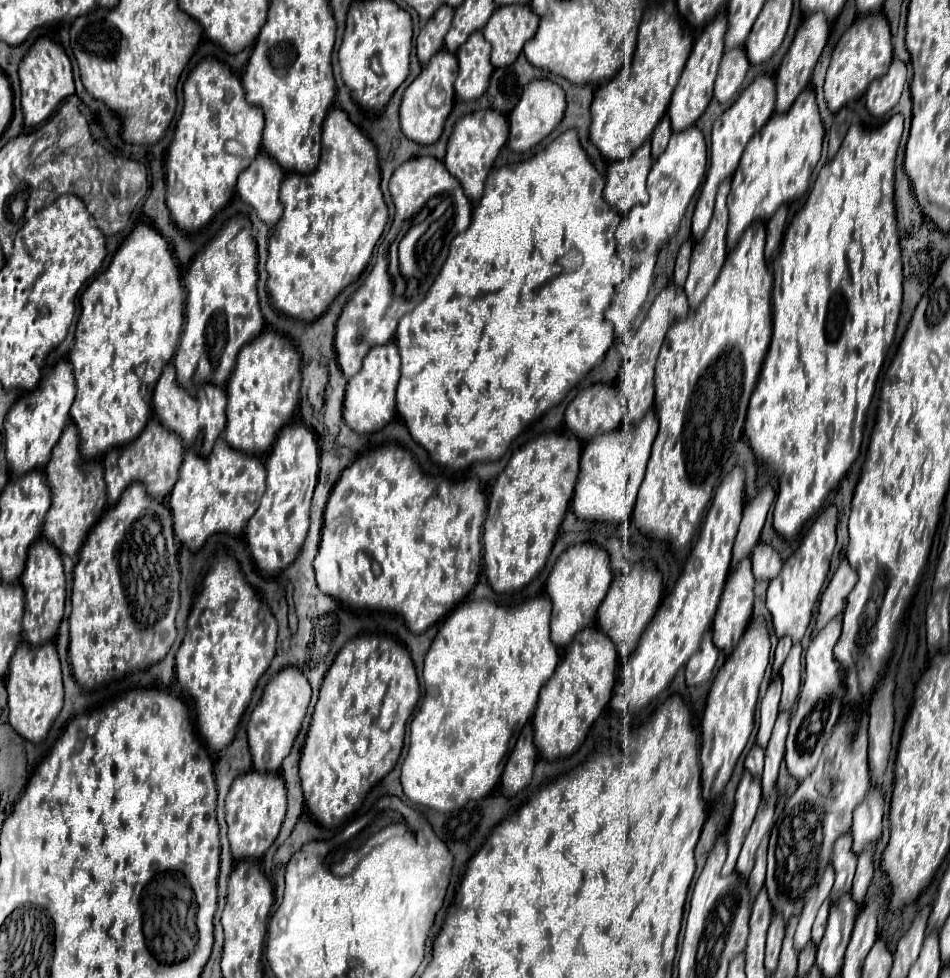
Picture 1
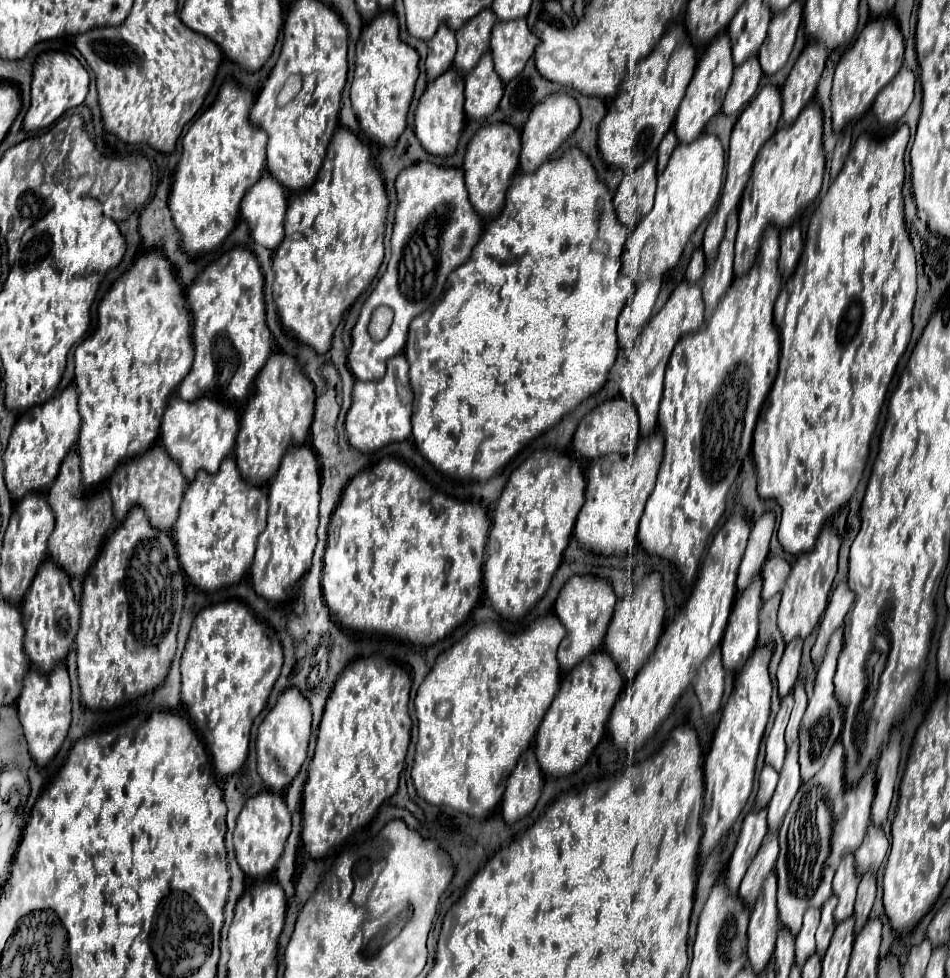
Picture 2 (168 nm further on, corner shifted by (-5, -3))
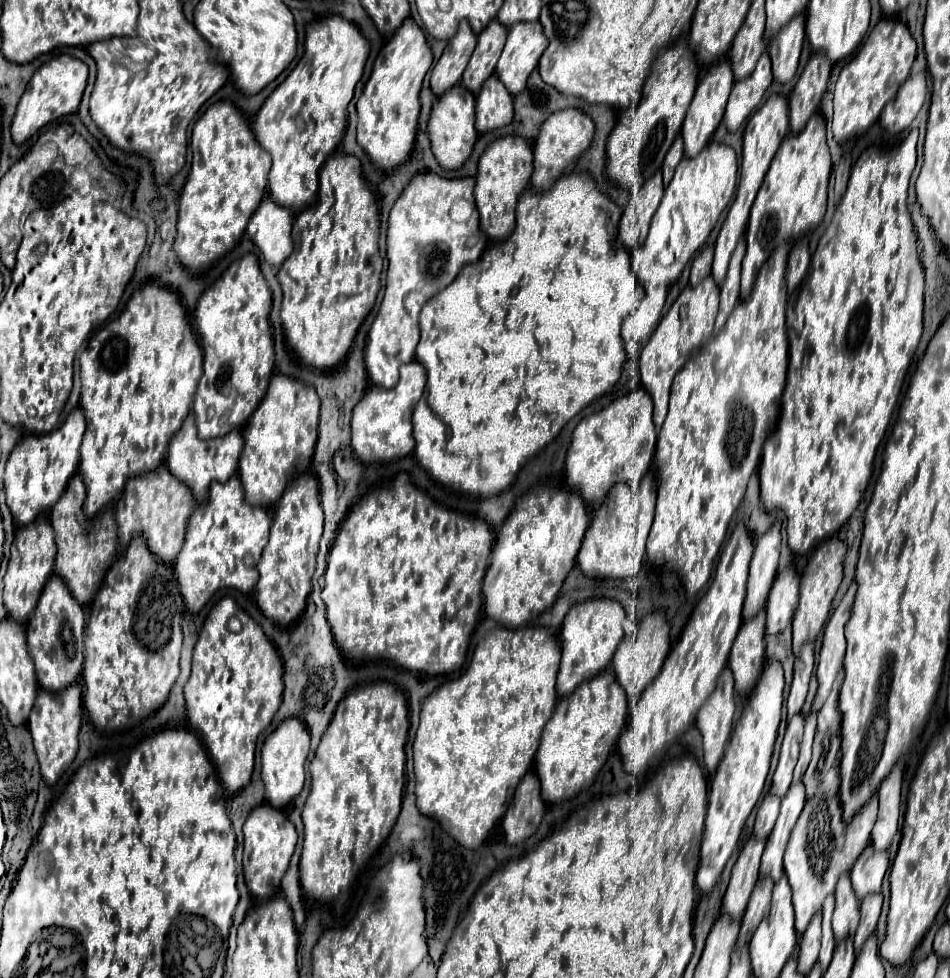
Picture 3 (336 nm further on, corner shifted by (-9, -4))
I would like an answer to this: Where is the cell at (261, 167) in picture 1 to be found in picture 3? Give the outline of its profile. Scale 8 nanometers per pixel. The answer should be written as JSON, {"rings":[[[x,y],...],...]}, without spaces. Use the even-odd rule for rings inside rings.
{"rings":[[[269,198],[259,204],[247,224],[247,234],[261,250],[263,258],[271,266],[281,266],[293,250],[291,240],[293,216],[283,206],[277,206]]]}

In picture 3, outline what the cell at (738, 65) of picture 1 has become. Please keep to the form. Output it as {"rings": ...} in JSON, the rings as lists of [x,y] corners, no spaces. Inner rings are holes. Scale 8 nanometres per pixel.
{"rings":[[[765,52],[763,58],[759,58],[751,78],[745,78],[743,82],[735,82],[731,90],[731,98],[727,102],[727,110],[723,118],[729,132],[735,132],[749,118],[749,114],[761,104],[763,94],[771,82],[773,82],[771,60],[769,54]]]}

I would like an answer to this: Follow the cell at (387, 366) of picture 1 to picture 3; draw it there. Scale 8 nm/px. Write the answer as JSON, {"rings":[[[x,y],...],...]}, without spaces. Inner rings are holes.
{"rings":[[[409,362],[401,366],[401,378],[397,386],[389,390],[381,386],[371,386],[367,390],[367,394],[355,406],[351,418],[351,446],[361,462],[375,464],[411,454],[411,450],[415,448],[411,416],[415,402],[421,398],[425,390],[425,382],[427,382],[425,368],[419,362]]]}

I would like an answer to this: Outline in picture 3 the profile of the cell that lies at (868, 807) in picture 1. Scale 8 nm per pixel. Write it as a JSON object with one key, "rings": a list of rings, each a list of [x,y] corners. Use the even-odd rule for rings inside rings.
{"rings":[[[867,846],[863,850],[863,854],[859,856],[857,864],[851,870],[851,882],[859,902],[867,894],[881,892],[881,882],[887,868],[889,868],[889,852],[875,852],[873,846]]]}

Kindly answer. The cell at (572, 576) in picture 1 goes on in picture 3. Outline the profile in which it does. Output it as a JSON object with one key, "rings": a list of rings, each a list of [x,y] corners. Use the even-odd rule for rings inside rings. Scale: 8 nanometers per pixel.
{"rings":[[[587,600],[581,604],[575,604],[569,614],[565,616],[563,630],[561,630],[561,668],[557,674],[557,692],[559,696],[571,694],[579,682],[585,682],[587,678],[593,678],[595,674],[601,674],[609,668],[611,658],[617,650],[617,646],[623,640],[623,622],[625,610],[615,600]]]}

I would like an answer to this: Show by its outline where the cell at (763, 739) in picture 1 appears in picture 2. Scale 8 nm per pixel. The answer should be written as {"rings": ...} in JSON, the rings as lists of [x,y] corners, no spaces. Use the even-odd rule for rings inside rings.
{"rings":[[[789,693],[787,697],[781,699],[781,709],[779,709],[779,713],[775,717],[775,723],[773,723],[773,729],[769,731],[767,741],[765,741],[765,753],[767,753],[765,763],[773,765],[777,771],[783,765],[783,757],[785,757],[785,749],[787,749],[783,733],[785,733],[785,725],[787,725],[791,707],[793,707],[793,695]]]}

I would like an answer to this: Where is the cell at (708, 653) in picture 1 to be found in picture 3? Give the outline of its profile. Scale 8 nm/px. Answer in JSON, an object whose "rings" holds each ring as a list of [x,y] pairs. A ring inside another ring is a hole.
{"rings":[[[725,668],[719,676],[715,692],[697,714],[697,728],[703,734],[703,754],[709,774],[717,770],[717,764],[721,762],[731,736],[735,716],[733,696],[733,674],[729,668]]]}

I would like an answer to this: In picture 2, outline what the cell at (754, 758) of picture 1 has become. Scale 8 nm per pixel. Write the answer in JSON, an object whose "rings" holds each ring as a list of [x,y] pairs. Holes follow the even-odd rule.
{"rings":[[[765,765],[759,775],[759,791],[757,791],[755,805],[759,805],[759,807],[767,805],[775,791],[775,785],[777,785],[777,771],[771,765]]]}

